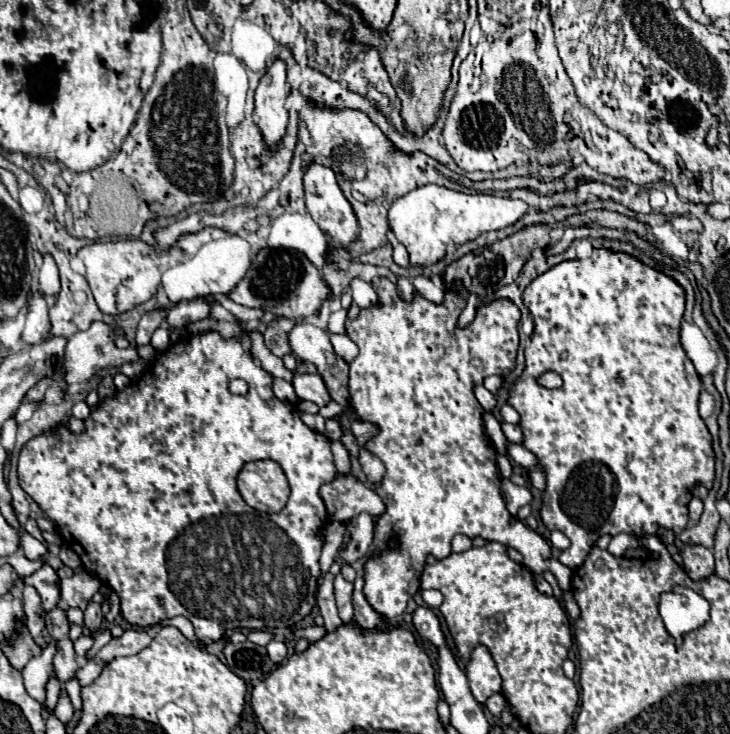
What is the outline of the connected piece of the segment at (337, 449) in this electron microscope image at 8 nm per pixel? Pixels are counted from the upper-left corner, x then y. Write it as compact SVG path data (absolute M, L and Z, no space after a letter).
M332 442L332 454L334 454L334 462L340 468L340 472L346 472L350 468L350 458L346 448L340 442Z

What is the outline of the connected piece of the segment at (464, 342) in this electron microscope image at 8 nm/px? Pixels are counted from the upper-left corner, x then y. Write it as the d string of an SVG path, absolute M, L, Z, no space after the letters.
M380 278L378 284L376 284L376 292L378 292L378 298L380 298L380 304L368 308L368 310L362 310L358 314L358 318L354 320L346 320L346 334L348 338L358 346L358 356L350 362L350 372L348 372L348 392L350 392L350 406L356 414L358 420L364 420L364 422L370 422L378 428L378 432L364 444L366 450L370 450L370 454L378 456L384 466L386 466L386 474L382 478L382 482L378 484L376 492L382 496L384 504L386 504L386 512L380 514L376 518L376 526L374 526L374 548L376 548L376 554L364 564L364 594L368 598L368 602L372 604L372 608L376 608L376 612L380 612L382 616L394 620L396 616L400 616L404 610L406 610L406 604L408 600L418 592L420 588L420 574L422 574L422 568L424 568L424 560L428 554L434 554L438 560L448 556L450 554L450 542L454 538L454 534L466 534L468 538L474 538L474 536L482 536L486 540L496 540L500 544L508 544L512 548L516 548L522 556L524 556L524 564L534 572L534 574L542 574L544 570L550 570L560 588L566 592L570 590L570 576L572 576L572 570L566 568L564 564L560 564L558 560L554 560L550 556L550 546L544 542L544 538L540 534L536 534L532 528L528 528L526 524L522 524L518 518L514 518L508 510L506 510L506 504L502 500L502 494L500 494L500 474L498 474L498 466L496 466L496 450L484 430L484 408L480 406L480 402L476 400L474 396L474 378L486 378L490 374L510 374L514 368L516 368L516 350L518 350L518 322L520 322L520 310L518 306L512 302L512 300L492 300L492 302L486 302L486 304L480 304L476 308L476 318L466 326L466 328L460 328L458 326L458 316L462 314L462 310L466 308L466 300L468 300L468 290L464 288L464 284L460 280L452 282L452 286L444 292L444 302L442 304L434 304L430 300L426 300L422 294L414 294L414 298L410 302L402 300L398 294L396 294L396 288L390 280L386 278Z

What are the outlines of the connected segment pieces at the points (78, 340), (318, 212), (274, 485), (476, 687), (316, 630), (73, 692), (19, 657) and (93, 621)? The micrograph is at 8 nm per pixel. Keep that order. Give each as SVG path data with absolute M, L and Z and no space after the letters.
M94 322L88 330L72 336L66 346L66 360L62 368L62 376L66 378L66 382L82 384L82 382L88 382L92 376L96 376L102 368L110 368L110 366L116 368L139 359L136 348L135 351L124 351L114 344L114 338L116 338L116 328L106 322Z
M312 162L304 172L304 192L306 192L306 208L312 214L314 222L328 234L330 244L336 248L346 248L356 238L356 216L352 212L350 202L338 188L332 168Z
M252 460L242 466L236 478L244 502L260 512L279 512L286 505L290 488L281 467L274 461Z
M478 646L466 666L466 678L470 682L472 696L484 708L486 700L500 692L500 674L496 670L494 660L488 656L484 646Z
M306 626L306 628L300 628L300 638L306 638L310 642L316 642L324 636L324 628L322 626Z
M76 677L72 678L64 684L64 687L70 696L73 708L76 711L80 711L82 708L82 700L80 696L81 686L78 679Z
M24 626L18 628L18 634L16 634L14 642L2 644L2 650L4 650L4 654L10 660L10 664L16 670L22 670L30 658L34 658L34 656L38 656L42 652L40 646L32 640L32 636L28 634L28 630Z
M90 602L88 608L84 610L84 626L88 628L88 632L100 632L102 630L102 612L100 612L100 604Z

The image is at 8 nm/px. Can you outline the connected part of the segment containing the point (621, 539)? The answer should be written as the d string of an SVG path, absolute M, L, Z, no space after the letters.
M616 534L608 544L608 552L612 556L624 556L628 548L642 548L640 538L630 536L630 534Z

